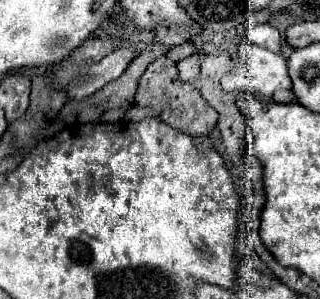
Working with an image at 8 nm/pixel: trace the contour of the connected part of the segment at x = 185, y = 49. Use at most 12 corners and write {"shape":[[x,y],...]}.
{"shape":[[192,42],[174,46],[168,58],[174,62],[194,54]]}

